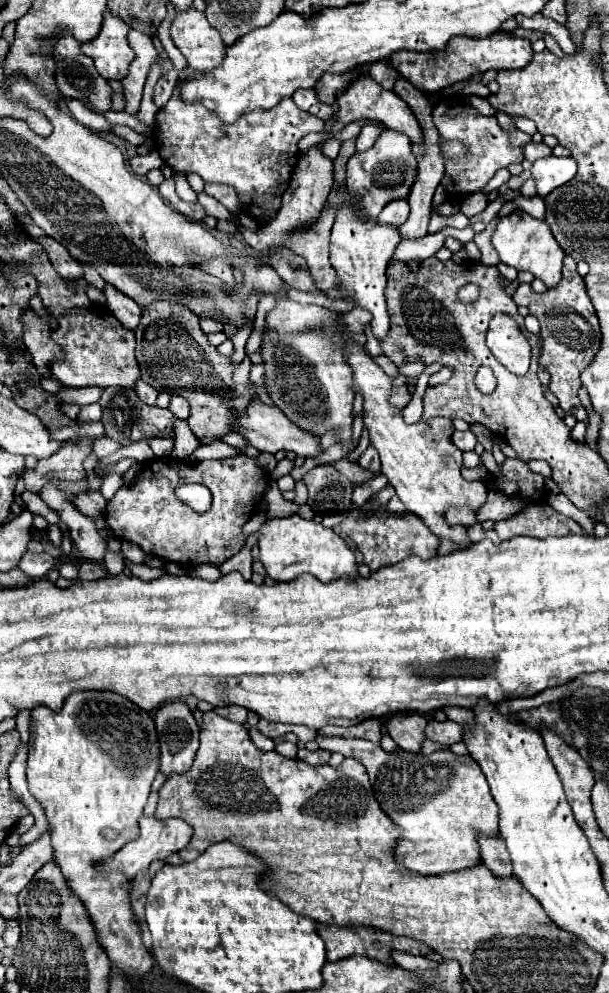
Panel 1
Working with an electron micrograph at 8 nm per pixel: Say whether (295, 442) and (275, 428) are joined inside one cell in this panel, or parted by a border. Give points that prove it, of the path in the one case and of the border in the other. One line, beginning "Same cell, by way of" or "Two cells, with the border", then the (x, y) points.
Same cell, by way of (294, 443)

